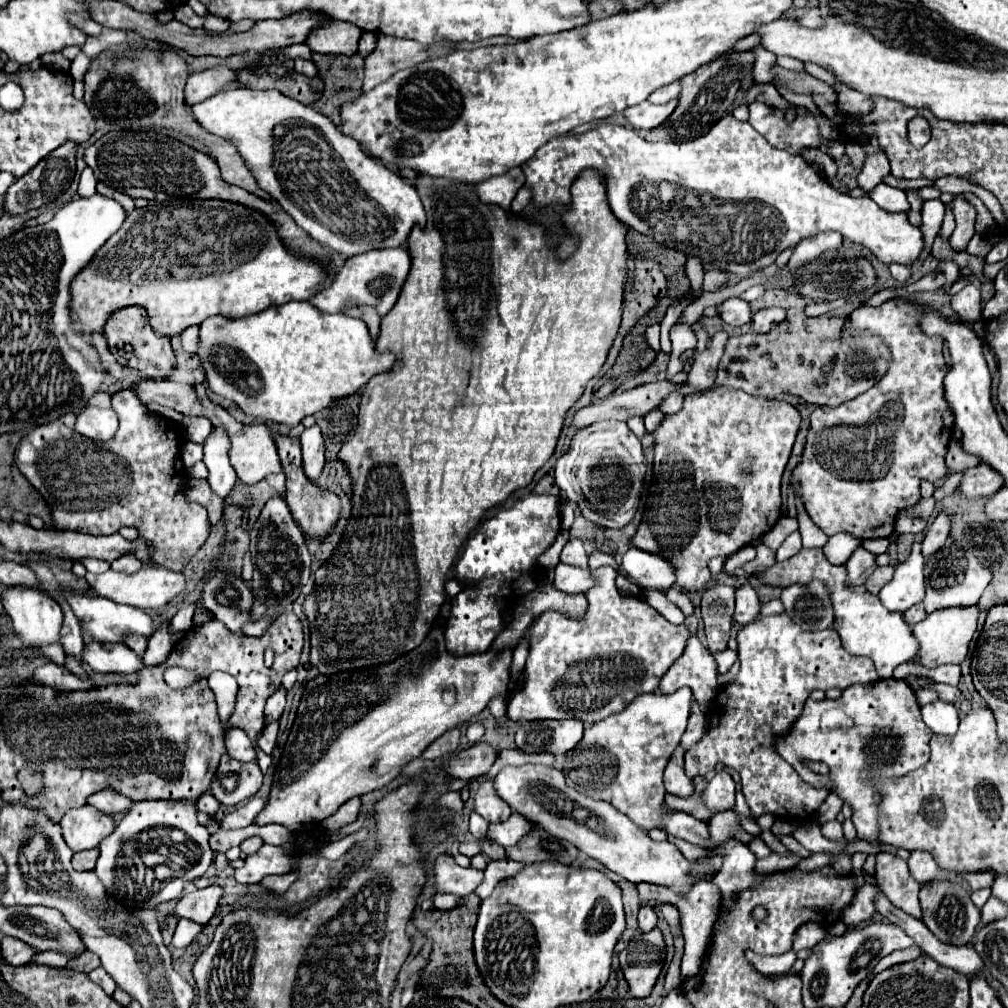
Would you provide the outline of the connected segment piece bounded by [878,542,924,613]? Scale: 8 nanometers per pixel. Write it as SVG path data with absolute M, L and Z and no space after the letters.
M915 542L912 553L906 561L894 567L894 577L886 583L880 591L880 601L890 611L904 613L912 605L924 599L924 557L922 557L921 543Z

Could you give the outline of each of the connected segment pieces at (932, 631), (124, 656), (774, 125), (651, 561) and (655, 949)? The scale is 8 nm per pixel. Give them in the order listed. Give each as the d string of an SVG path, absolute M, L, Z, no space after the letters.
M980 605L946 607L930 613L924 621L916 623L912 627L912 633L916 639L920 639L920 647L922 647L916 661L922 663L924 667L938 667L942 663L962 663L968 655L968 645L976 633L978 615L980 615Z
M88 641L88 645L84 645L82 659L96 673L130 675L144 667L142 659L134 651L130 651L126 645L118 645L118 643L114 643L114 647L102 647L102 643Z
M752 103L748 121L756 127L758 133L768 139L770 145L784 149L792 155L802 155L802 151L812 147L824 153L828 151L816 121L816 113L806 107L798 107L796 119L792 123L786 123L784 113L778 107L766 103Z
M632 547L622 557L622 567L642 589L646 591L668 591L674 585L674 567L660 555L650 555Z
M660 929L642 933L630 939L628 947L620 951L620 967L634 997L648 997L666 959L666 943Z

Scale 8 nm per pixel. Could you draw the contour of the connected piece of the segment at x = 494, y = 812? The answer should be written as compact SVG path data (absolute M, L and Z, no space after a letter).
M484 781L474 797L474 811L480 813L488 823L506 821L512 813L510 805L506 805L502 799L498 799L498 793L494 791L492 781Z

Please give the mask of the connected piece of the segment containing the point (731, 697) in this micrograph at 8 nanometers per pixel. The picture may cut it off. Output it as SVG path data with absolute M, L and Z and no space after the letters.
M786 613L756 619L746 627L742 627L738 633L738 657L740 657L740 673L736 675L734 681L722 687L716 697L720 717L712 717L708 721L708 729L702 735L702 739L686 751L686 775L694 779L700 773L714 771L718 763L724 763L728 769L740 773L744 797L754 819L758 819L764 813L772 813L776 817L792 817L808 821L824 803L828 791L826 787L820 789L810 787L800 775L796 775L792 765L786 763L774 751L774 739L790 731L792 721L798 719L806 699L814 689L830 689L830 687L846 689L854 683L872 683L878 679L874 663L872 659L866 657L848 655L840 643L840 635L834 629L802 631L802 627L798 627Z

